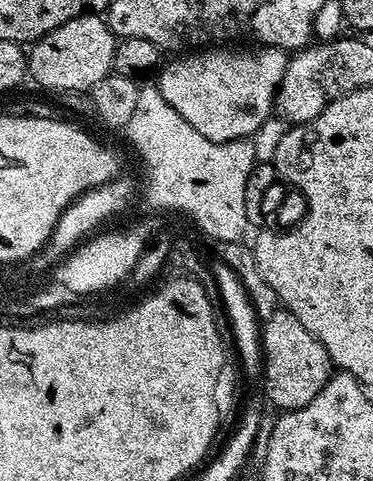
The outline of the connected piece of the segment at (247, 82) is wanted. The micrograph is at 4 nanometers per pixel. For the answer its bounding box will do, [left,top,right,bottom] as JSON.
[155,46,279,144]

